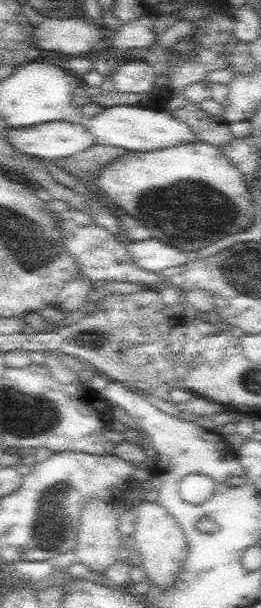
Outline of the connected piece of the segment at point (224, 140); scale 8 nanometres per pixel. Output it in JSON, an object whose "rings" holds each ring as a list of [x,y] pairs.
{"rings":[[[188,103],[172,112],[176,118],[188,123],[199,136],[199,140],[222,148],[235,136],[224,115],[212,116],[199,103]]]}

